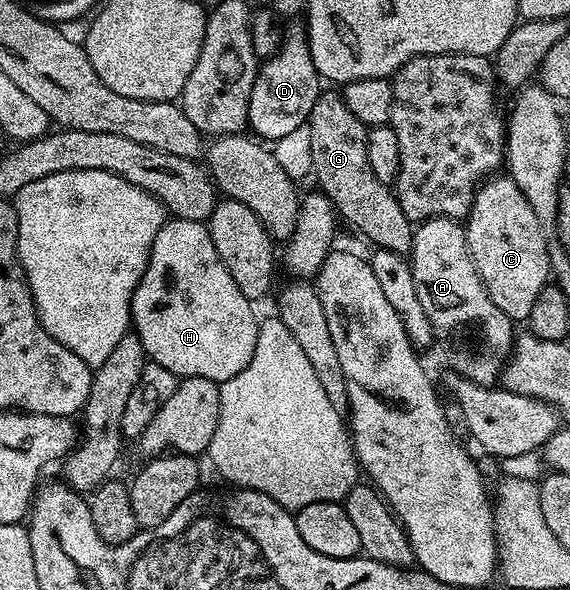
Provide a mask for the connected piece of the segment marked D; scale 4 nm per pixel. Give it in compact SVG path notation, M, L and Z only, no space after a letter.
M293 25L289 30L284 30L283 37L277 54L258 68L249 100L248 128L253 128L252 132L258 138L269 143L306 124L315 99L323 91L322 78L317 76L317 68L311 59L306 30Z

